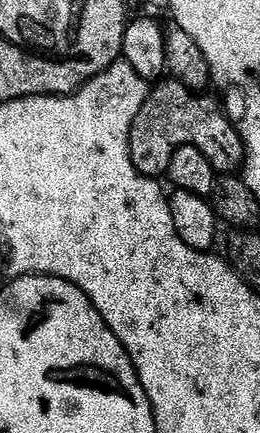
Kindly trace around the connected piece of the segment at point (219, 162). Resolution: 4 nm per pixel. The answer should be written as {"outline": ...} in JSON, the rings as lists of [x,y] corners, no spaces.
{"outline":[[[175,78],[165,79],[149,91],[142,110],[134,118],[132,133],[128,135],[132,161],[143,176],[163,177],[174,150],[182,146],[198,146],[198,150],[210,158],[210,166],[214,166],[218,174],[236,174],[243,169],[244,143],[221,101],[215,95],[208,95],[191,92]]]}

